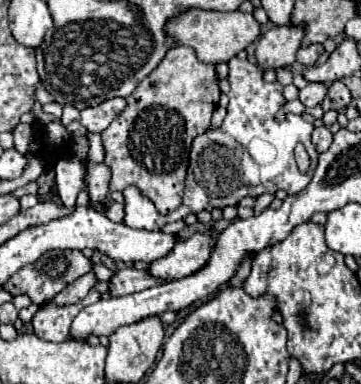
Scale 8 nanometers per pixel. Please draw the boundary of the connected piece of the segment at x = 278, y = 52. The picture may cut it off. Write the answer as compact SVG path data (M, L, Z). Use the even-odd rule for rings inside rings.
M303 25L273 27L261 35L255 57L261 69L281 69L295 63L295 53L305 35Z

